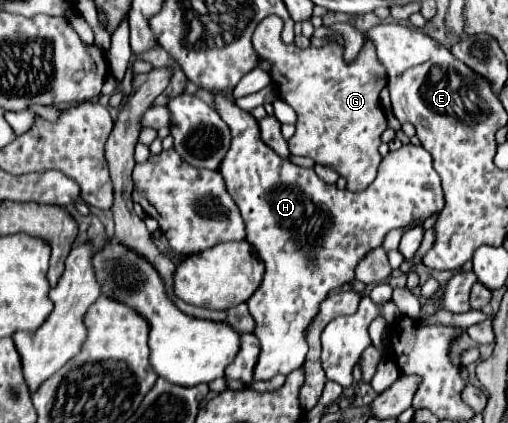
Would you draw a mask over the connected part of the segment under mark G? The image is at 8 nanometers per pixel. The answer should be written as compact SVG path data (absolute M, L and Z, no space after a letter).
M267 16L257 24L253 32L253 46L261 60L273 62L271 78L279 88L279 96L287 104L291 104L299 116L299 132L295 132L289 138L291 154L309 156L319 164L333 166L341 176L347 178L349 190L365 190L375 180L377 168L381 164L381 154L377 152L377 148L381 144L381 134L387 128L387 116L383 114L381 104L379 104L379 92L387 86L387 72L383 70L375 54L375 46L371 46L371 42L365 42L357 58L351 62L345 62L341 44L301 50L295 44L281 42L281 18L279 16Z

